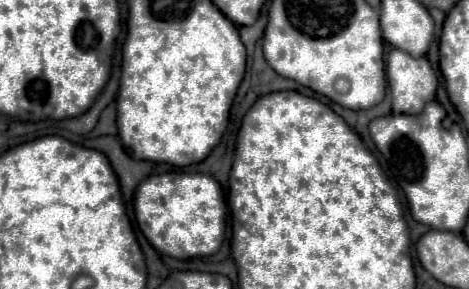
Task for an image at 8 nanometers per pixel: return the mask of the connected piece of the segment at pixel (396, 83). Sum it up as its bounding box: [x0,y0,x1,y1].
[387,48,437,114]

